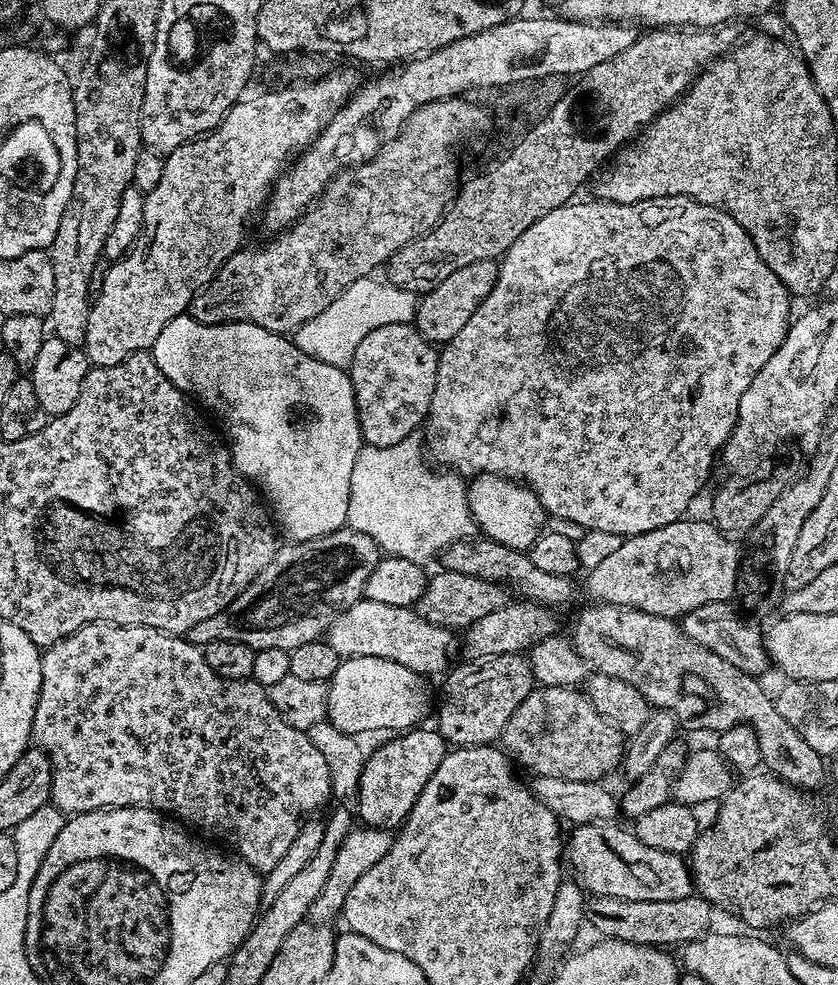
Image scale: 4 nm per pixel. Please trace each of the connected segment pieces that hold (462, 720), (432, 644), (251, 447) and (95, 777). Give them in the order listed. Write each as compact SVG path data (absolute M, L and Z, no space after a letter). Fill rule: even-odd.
M521 653L487 656L461 661L443 677L436 700L437 731L453 747L489 744L497 741L511 714L535 687L529 662Z
M363 598L350 606L350 610L338 614L326 633L328 644L334 646L341 658L358 655L386 658L421 674L443 673L449 667L452 636L453 629L426 622L426 618L422 618L412 608L385 606L383 602L370 602Z
M187 314L175 316L165 326L162 334L158 334L158 338L152 343L150 355L154 358L158 370L162 370L162 374L166 374L166 378L170 378L170 382L174 382L174 386L178 386L180 392L195 398L205 409L208 407L216 411L217 418L224 423L224 428L228 431L226 443L231 451L234 466L248 479L249 484L258 485L279 531L283 535L285 532L288 535L285 537L289 541L318 538L347 525L348 503L350 502L350 474L354 474L354 462L360 453L362 441L360 438L360 423L356 413L354 386L345 369L330 366L330 362L318 362L318 358L310 358L310 354L298 350L296 343L289 339L287 335L271 332L257 324L203 324Z
M87 624L74 634L62 638L56 644L43 649L42 682L38 702L34 710L32 740L43 750L52 763L51 803L59 812L75 814L93 812L99 808L155 808L193 829L201 828L220 840L236 847L235 855L258 874L274 870L274 866L286 854L290 842L298 838L304 821L309 819L327 800L333 799L330 768L322 758L307 731L290 726L282 714L270 702L266 689L255 680L223 680L210 666L206 666L203 651L183 635L163 632L137 624Z

